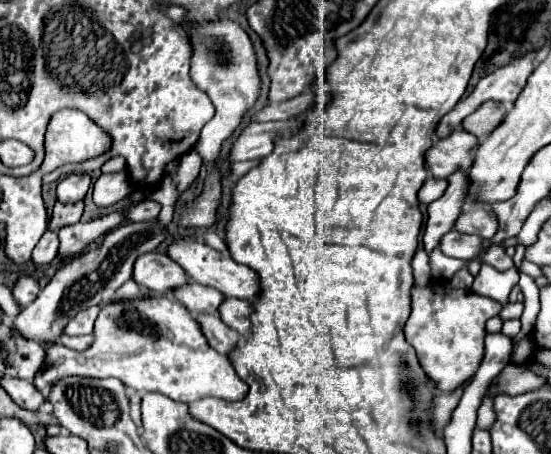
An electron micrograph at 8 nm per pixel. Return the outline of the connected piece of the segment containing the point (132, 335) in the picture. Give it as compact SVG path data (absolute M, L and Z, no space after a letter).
M161 294L107 304L97 316L93 338L93 344L83 352L65 348L59 340L45 344L45 364L33 380L37 390L47 396L51 382L63 376L119 378L125 386L139 392L161 392L171 400L187 404L203 396L241 400L249 390L235 374L229 358L207 344L187 308Z

